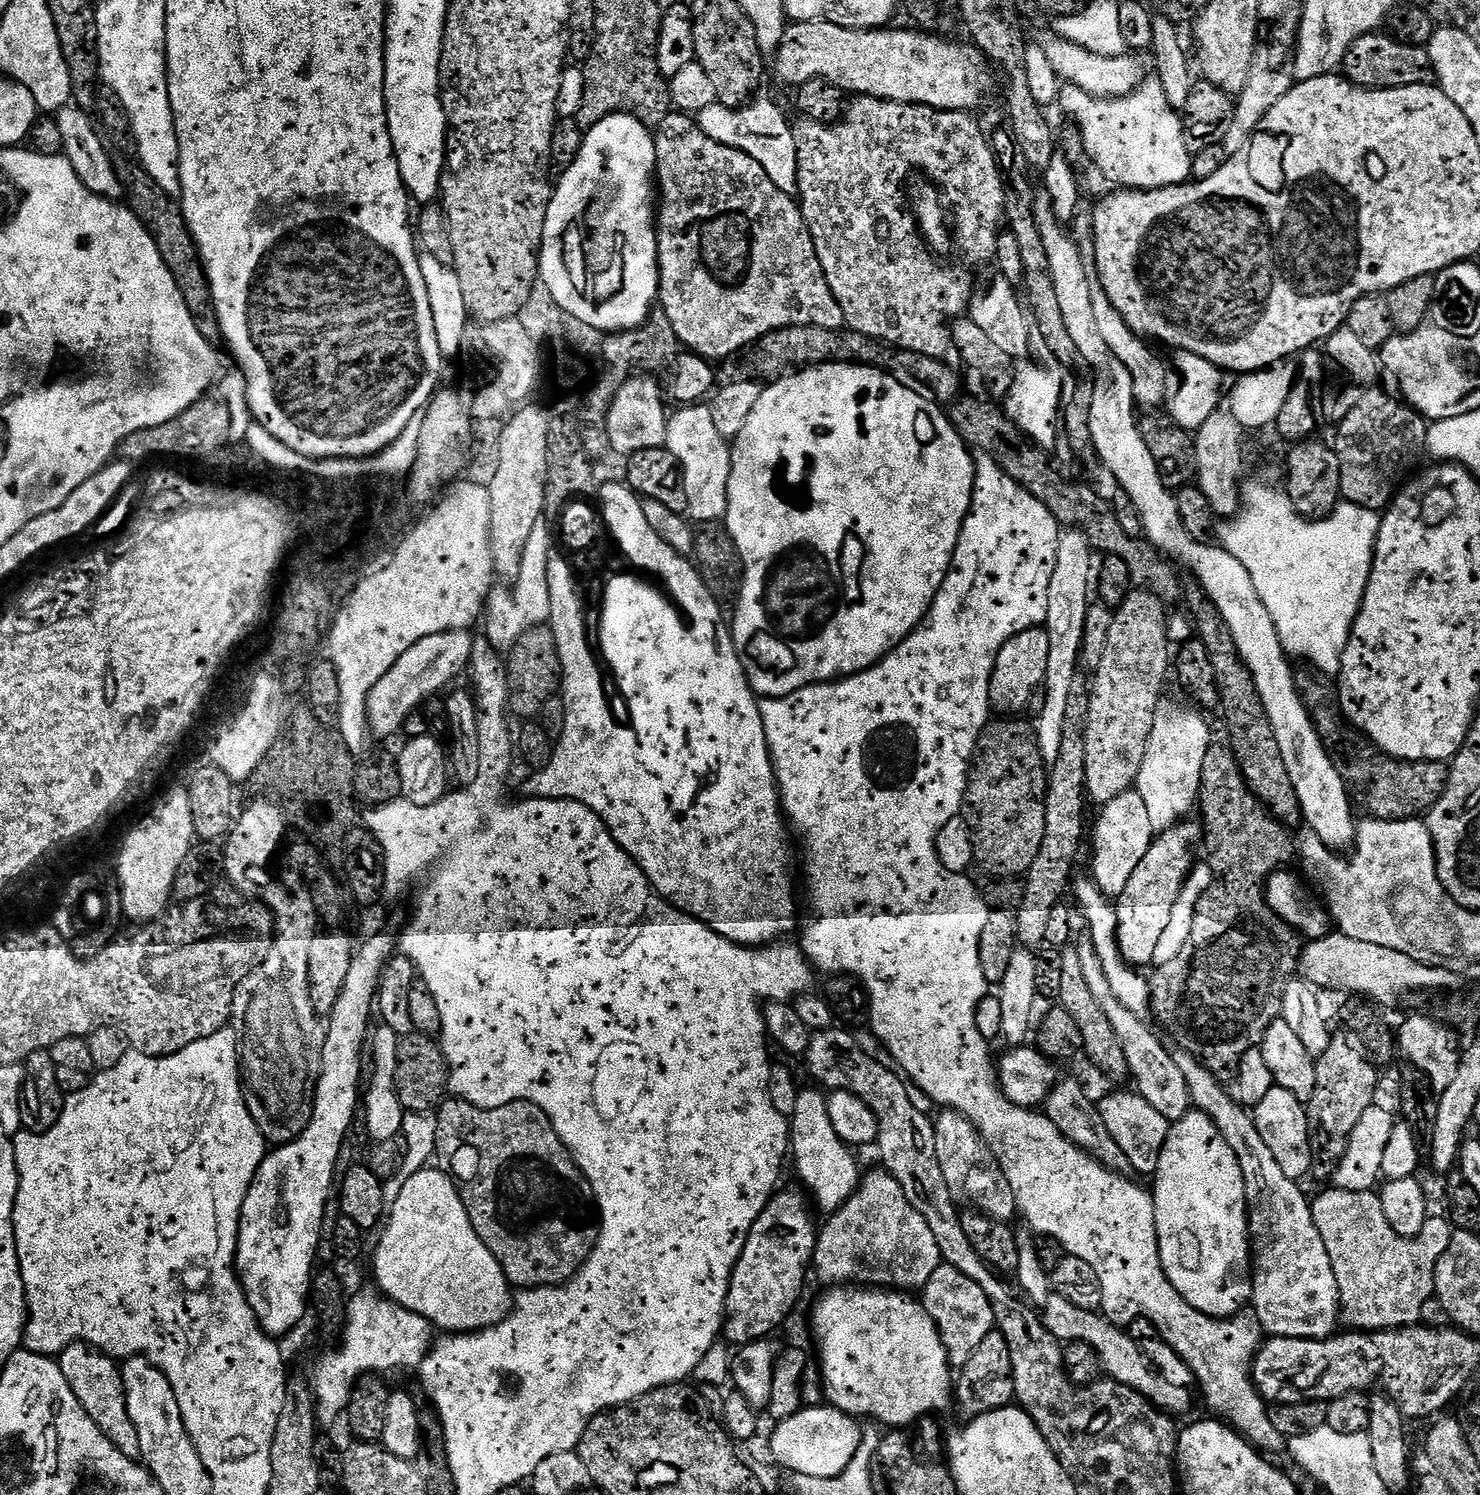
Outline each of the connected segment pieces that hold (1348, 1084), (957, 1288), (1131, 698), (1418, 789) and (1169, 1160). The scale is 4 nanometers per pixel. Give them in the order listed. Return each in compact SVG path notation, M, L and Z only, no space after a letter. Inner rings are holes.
M1340 1038L1333 1039L1332 1045L1316 1061L1318 1082L1314 1086L1314 1098L1306 1104L1312 1151L1311 1179L1331 1181L1335 1177L1354 1126L1358 1126L1362 1114L1377 1103L1376 1068L1371 1064L1373 1061L1352 1044Z
M941 1263L940 1268L930 1274L930 1282L926 1282L922 1290L922 1303L936 1323L940 1341L942 1346L946 1346L948 1362L953 1369L964 1368L974 1355L974 1350L978 1350L982 1338L986 1338L986 1334L996 1328L994 1310L982 1286L978 1286L974 1278L966 1278L966 1274L954 1270L954 1266L949 1264Z
M1133 590L1126 598L1126 602L1122 602L1122 606L1115 609L1110 622L1110 638L1106 638L1106 650L1102 654L1102 662L1094 669L1094 675L1090 680L1090 695L1088 698L1088 716L1084 719L1084 741L1086 742L1086 782L1084 783L1084 791L1087 799L1096 803L1096 806L1103 806L1110 803L1114 798L1118 798L1118 794L1129 791L1135 785L1138 774L1142 770L1142 758L1146 758L1146 746L1148 739L1152 733L1152 727L1158 715L1158 709L1161 707L1160 695L1164 692L1164 679L1170 676L1170 645L1168 635L1166 634L1166 622L1169 613L1166 611L1164 601L1159 600L1153 592L1142 592Z
M1301 679L1298 687L1303 695L1304 702L1308 706L1308 713L1312 715L1312 721L1316 723L1318 734L1324 739L1324 749L1332 755L1336 763L1338 774L1342 774L1345 784L1354 793L1354 800L1357 805L1365 808L1369 817L1378 820L1415 820L1423 817L1442 798L1442 794L1448 785L1447 763L1438 760L1422 760L1413 762L1411 760L1398 760L1395 756L1386 756L1367 736L1357 735L1351 727L1346 726L1346 721L1338 707L1338 700L1332 696L1320 684L1312 680Z
M1189 1110L1168 1129L1160 1161L1154 1173L1156 1188L1152 1192L1154 1218L1158 1234L1158 1250L1162 1270L1178 1292L1194 1310L1207 1316L1235 1316L1252 1298L1252 1253L1248 1239L1248 1203L1242 1178L1242 1166L1234 1158L1234 1150L1220 1136L1216 1121L1202 1110Z

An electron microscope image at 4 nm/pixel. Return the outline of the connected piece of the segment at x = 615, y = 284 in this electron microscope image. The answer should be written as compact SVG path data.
M617 114L605 117L592 129L584 132L584 145L580 148L578 158L566 169L559 173L552 190L552 200L546 210L546 222L540 239L540 267L538 279L546 282L547 289L553 296L556 306L568 315L574 315L579 321L594 326L602 333L627 333L639 329L648 319L649 311L657 303L660 290L660 267L656 257L656 221L654 215L654 177L656 175L656 141L649 126L643 119Z

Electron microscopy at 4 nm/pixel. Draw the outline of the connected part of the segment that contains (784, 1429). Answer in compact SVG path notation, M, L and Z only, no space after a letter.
M831 1406L803 1407L790 1418L779 1421L774 1426L776 1428L770 1438L770 1454L778 1465L793 1475L812 1478L840 1476L846 1466L853 1460L858 1446L861 1445L861 1438L864 1432L862 1428L859 1428L858 1424L859 1421L855 1417L846 1415L845 1412Z

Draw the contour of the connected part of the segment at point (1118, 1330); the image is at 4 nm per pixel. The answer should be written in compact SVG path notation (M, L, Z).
M1053 1294L1042 1309L1042 1319L1046 1330L1054 1334L1061 1342L1086 1342L1100 1355L1100 1367L1111 1379L1119 1384L1130 1386L1140 1392L1148 1401L1156 1405L1162 1412L1177 1414L1188 1412L1192 1408L1192 1392L1194 1396L1194 1377L1187 1364L1179 1358L1172 1358L1165 1368L1156 1369L1148 1361L1140 1344L1121 1325L1113 1324L1107 1316L1099 1311L1082 1310L1082 1306L1074 1306L1074 1302L1066 1302L1066 1298Z

